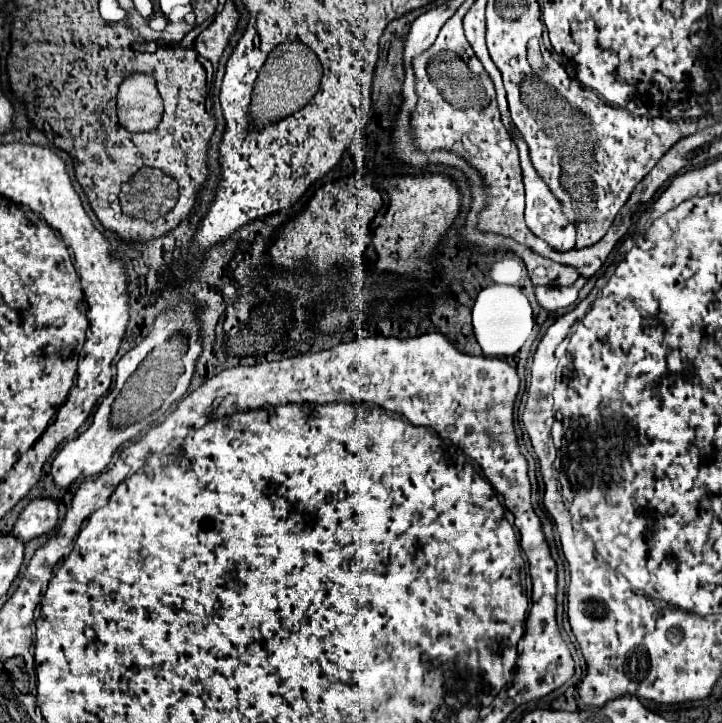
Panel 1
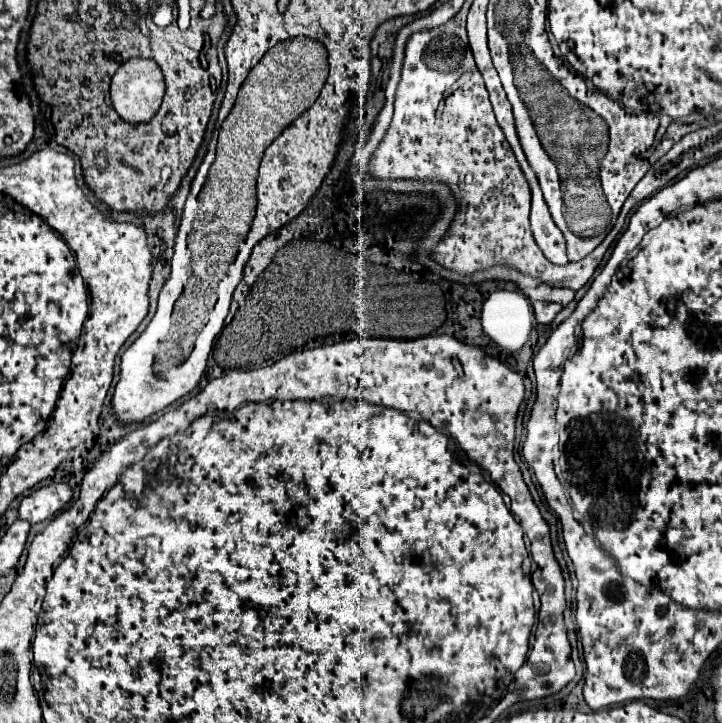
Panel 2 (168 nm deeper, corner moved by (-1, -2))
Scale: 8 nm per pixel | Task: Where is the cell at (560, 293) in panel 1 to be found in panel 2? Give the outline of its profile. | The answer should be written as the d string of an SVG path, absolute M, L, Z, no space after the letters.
M534 302L534 314L536 314L536 324L550 324L554 320L554 316L562 310L562 306L558 304L550 304L550 302Z

